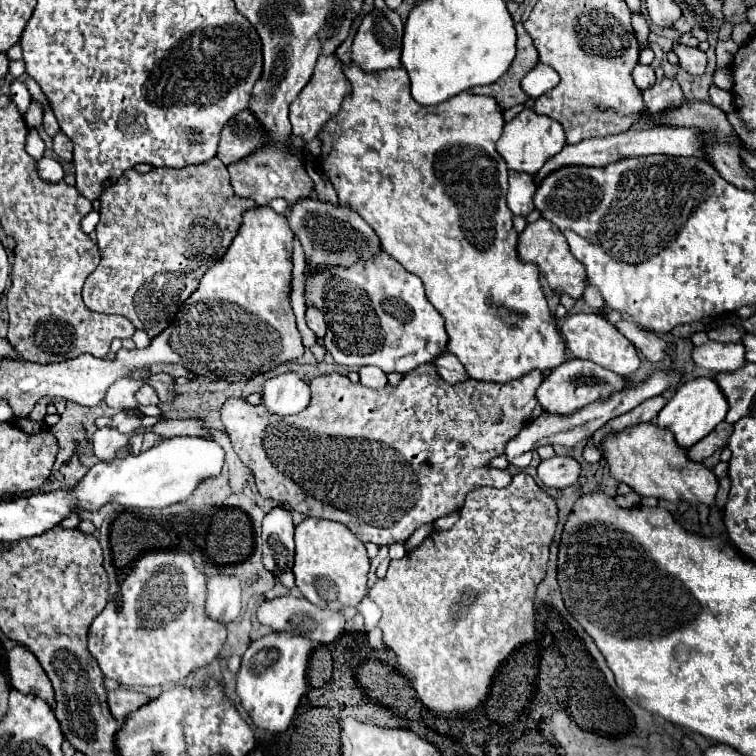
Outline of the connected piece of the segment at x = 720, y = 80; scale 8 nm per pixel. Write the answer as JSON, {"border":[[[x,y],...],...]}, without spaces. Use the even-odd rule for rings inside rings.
{"border":[[[717,68],[713,74],[713,84],[723,88],[723,90],[731,90],[733,88],[733,74],[729,68]]]}

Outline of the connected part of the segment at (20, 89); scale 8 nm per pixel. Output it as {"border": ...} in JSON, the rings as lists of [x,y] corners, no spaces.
{"border":[[[15,80],[15,82],[11,84],[11,98],[13,98],[13,102],[17,104],[21,116],[25,116],[25,112],[29,110],[29,104],[31,104],[31,94],[27,92],[27,88],[25,88],[23,82]]]}

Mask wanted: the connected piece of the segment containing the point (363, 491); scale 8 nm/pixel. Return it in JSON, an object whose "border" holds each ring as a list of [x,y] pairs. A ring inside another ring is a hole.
{"border":[[[423,364],[419,366],[419,370],[413,370],[409,374],[403,376],[403,380],[397,386],[383,386],[379,390],[367,388],[361,382],[353,384],[347,376],[339,374],[339,372],[331,372],[331,374],[323,374],[311,380],[311,404],[295,414],[295,416],[277,416],[271,414],[265,406],[253,406],[243,402],[241,398],[229,398],[225,400],[225,404],[219,408],[221,412],[221,422],[233,442],[235,452],[239,454],[241,462],[245,462],[257,482],[257,490],[263,498],[271,498],[279,504],[289,504],[293,510],[305,514],[305,516],[315,516],[315,518],[327,518],[327,520],[337,520],[341,524],[345,524],[347,528],[351,528],[357,538],[361,542],[375,542],[375,544],[393,544],[393,542],[405,542],[415,528],[419,528],[421,524],[427,522],[435,522],[437,518],[449,514],[455,508],[463,506],[465,496],[479,488],[479,486],[507,486],[511,482],[511,474],[505,470],[495,470],[495,468],[487,468],[487,462],[495,456],[501,456],[505,452],[505,446],[511,438],[515,438],[519,434],[519,430],[527,424],[531,424],[535,418],[539,418],[539,414],[543,412],[543,408],[539,406],[537,398],[535,398],[535,390],[541,386],[543,382],[543,372],[541,370],[531,370],[529,374],[521,376],[519,380],[513,382],[479,382],[479,380],[469,380],[469,382],[461,382],[461,384],[447,384],[443,382],[443,378],[439,378],[439,372],[435,370],[435,364]]]}

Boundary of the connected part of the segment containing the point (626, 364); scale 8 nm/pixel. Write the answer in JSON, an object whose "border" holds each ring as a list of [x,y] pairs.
{"border":[[[571,314],[571,316],[567,316],[561,332],[567,340],[567,348],[571,350],[571,354],[575,358],[591,360],[591,362],[595,362],[611,372],[617,372],[621,376],[629,376],[631,372],[635,372],[639,368],[637,348],[613,324],[609,324],[599,314]]]}

